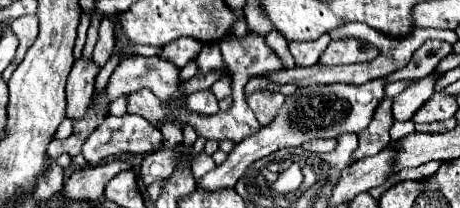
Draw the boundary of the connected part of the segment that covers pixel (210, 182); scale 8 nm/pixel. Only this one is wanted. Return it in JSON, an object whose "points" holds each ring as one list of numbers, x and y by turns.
{"points":[[373,80,365,86,353,86,353,84,329,84,329,86,305,86,297,88,293,96,285,98,285,104,277,112,277,118,265,128,261,128,257,134,243,138,243,142,235,144,235,148,229,152,227,160,221,166,215,166,209,174,205,174,197,184,203,190,221,190,221,188,233,188,237,180,245,174,245,170,259,158,265,158,281,148,301,146,305,142,317,140,317,138,337,138,345,132,361,132,365,126,369,126,373,112,377,108,377,102,385,96,383,92,385,82]]}

